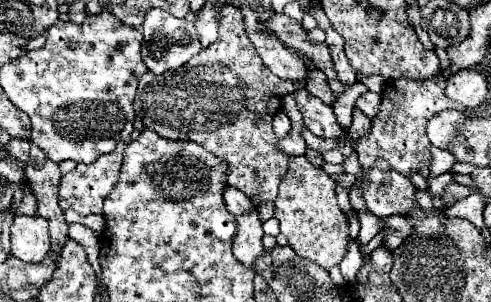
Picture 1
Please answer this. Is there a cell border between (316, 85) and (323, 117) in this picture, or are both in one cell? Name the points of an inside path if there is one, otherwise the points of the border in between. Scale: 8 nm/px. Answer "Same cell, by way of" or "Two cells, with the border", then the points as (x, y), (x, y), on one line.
Two cells, with the border (305, 88), (308, 90), (308, 93), (310, 95), (313, 95), (314, 97), (321, 99), (321, 102), (332, 105)

